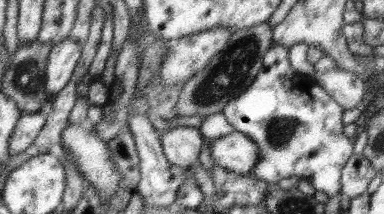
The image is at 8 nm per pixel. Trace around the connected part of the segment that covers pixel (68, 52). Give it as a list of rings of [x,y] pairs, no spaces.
[[[64,38],[50,50],[44,88],[50,96],[57,93],[70,81],[82,53],[82,44],[76,38]]]

